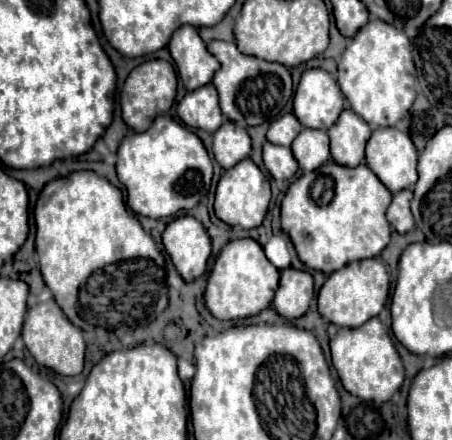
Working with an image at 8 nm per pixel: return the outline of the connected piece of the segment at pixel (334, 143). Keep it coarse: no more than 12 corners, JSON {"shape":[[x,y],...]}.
{"shape":[[350,108],[328,130],[336,164],[364,162],[370,126]]}

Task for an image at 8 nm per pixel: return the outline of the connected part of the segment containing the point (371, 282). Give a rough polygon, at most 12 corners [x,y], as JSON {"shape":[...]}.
{"shape":[[380,258],[328,276],[318,312],[340,328],[380,314],[388,272]]}

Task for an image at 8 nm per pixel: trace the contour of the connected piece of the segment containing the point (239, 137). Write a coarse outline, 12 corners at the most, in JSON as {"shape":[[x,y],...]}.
{"shape":[[226,120],[212,134],[222,168],[250,154],[250,136]]}

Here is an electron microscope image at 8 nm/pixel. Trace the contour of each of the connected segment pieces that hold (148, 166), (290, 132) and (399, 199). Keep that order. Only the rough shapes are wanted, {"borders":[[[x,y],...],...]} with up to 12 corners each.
{"borders":[[[170,116],[120,142],[128,208],[168,218],[212,182],[202,140]],[[286,114],[266,132],[266,140],[290,146],[302,124]],[[412,190],[394,194],[386,210],[390,226],[400,234],[414,228]]]}

